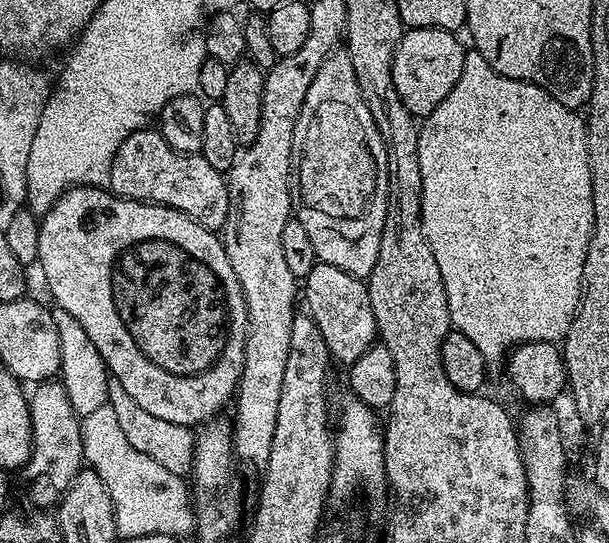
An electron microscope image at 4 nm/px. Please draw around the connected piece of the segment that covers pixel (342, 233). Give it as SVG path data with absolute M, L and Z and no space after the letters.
M337 49L328 55L319 65L319 73L315 73L315 81L311 81L311 89L307 89L307 97L303 101L303 109L299 109L299 117L295 121L295 137L293 138L293 174L291 176L293 188L293 202L295 204L295 218L307 229L311 242L315 245L315 253L322 263L330 263L347 273L351 273L359 280L364 280L375 269L375 261L379 257L379 241L383 237L383 225L387 217L389 204L389 162L387 149L375 121L371 117L371 109L363 101L363 93L359 89L359 81L355 77L355 65L351 65L348 50Z

